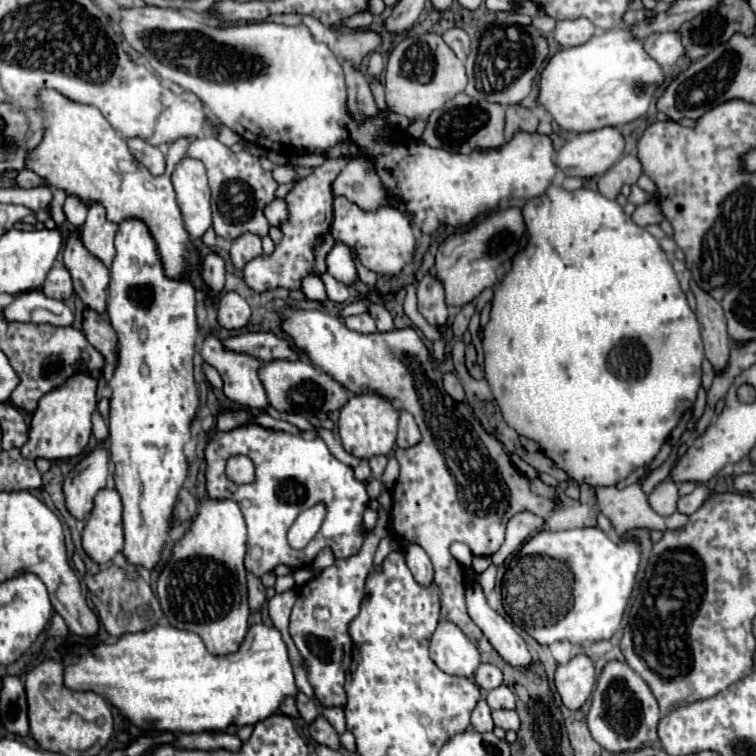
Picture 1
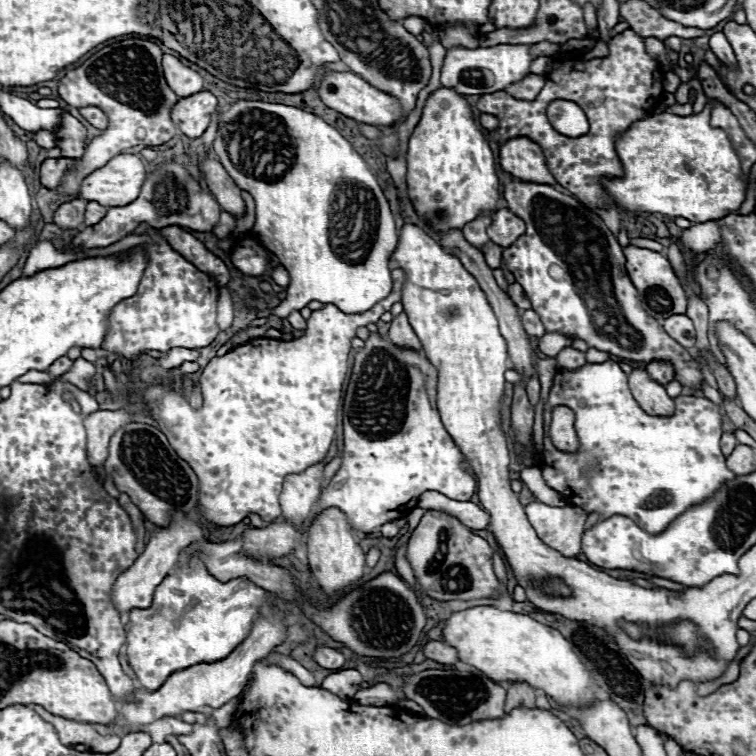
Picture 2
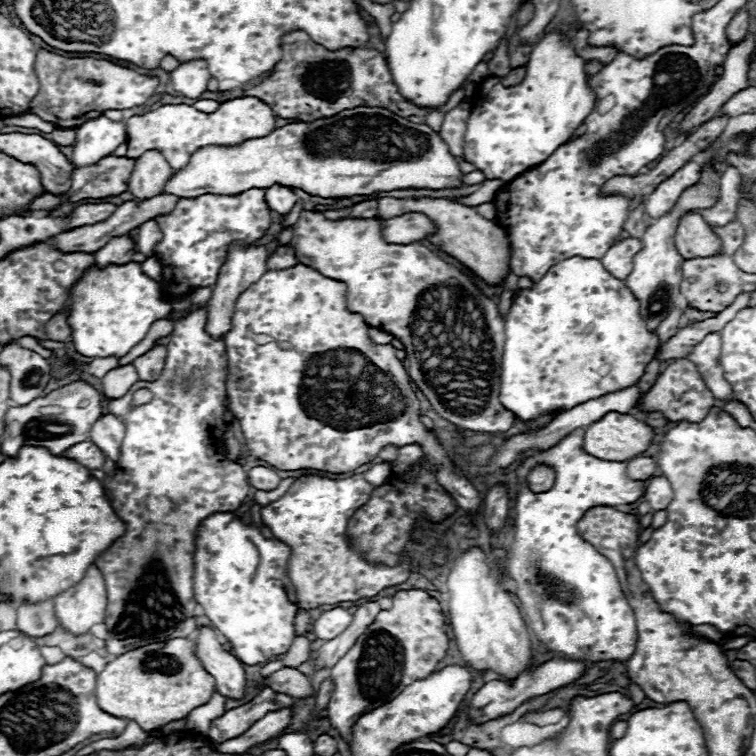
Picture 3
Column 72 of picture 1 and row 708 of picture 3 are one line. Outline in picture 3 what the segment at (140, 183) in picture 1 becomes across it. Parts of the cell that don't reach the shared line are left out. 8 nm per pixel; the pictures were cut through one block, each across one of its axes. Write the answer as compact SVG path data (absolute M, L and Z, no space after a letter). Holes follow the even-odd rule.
M174 638L126 652L96 676L98 706L112 716L138 722L144 732L186 718L194 708L206 704L214 692L214 678L194 656L194 642L190 638Z

